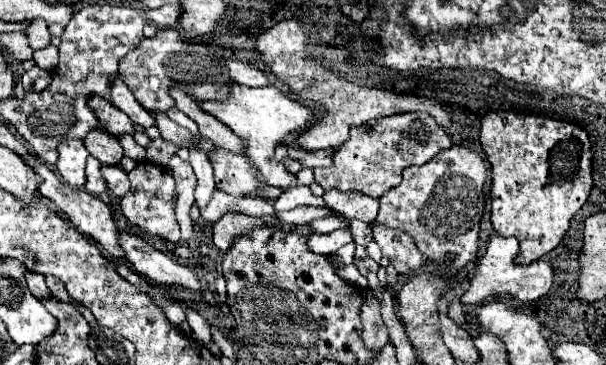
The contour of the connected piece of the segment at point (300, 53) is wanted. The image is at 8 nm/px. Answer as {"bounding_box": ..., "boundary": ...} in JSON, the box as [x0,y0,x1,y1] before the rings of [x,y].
{"bounding_box":[256,19,452,151],"boundary":[[[288,19],[280,21],[268,31],[264,31],[258,41],[256,49],[262,53],[262,61],[270,67],[274,75],[278,75],[288,87],[308,105],[314,105],[322,109],[322,117],[318,119],[320,123],[314,123],[310,129],[306,129],[298,145],[308,151],[318,151],[318,149],[338,149],[346,137],[350,135],[350,127],[364,125],[370,119],[380,119],[380,117],[390,117],[396,113],[406,113],[406,111],[428,111],[442,127],[452,125],[452,115],[446,111],[446,107],[428,97],[418,97],[412,93],[396,93],[392,89],[366,89],[358,87],[350,81],[344,81],[340,75],[334,71],[318,65],[316,59],[308,57],[306,53],[308,47],[308,37],[302,31],[302,21],[300,19]]]}

